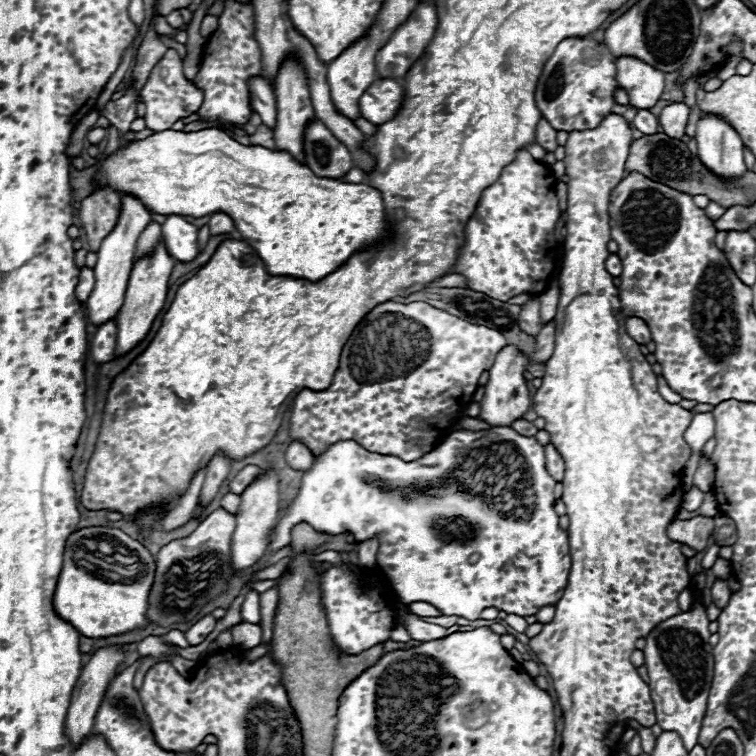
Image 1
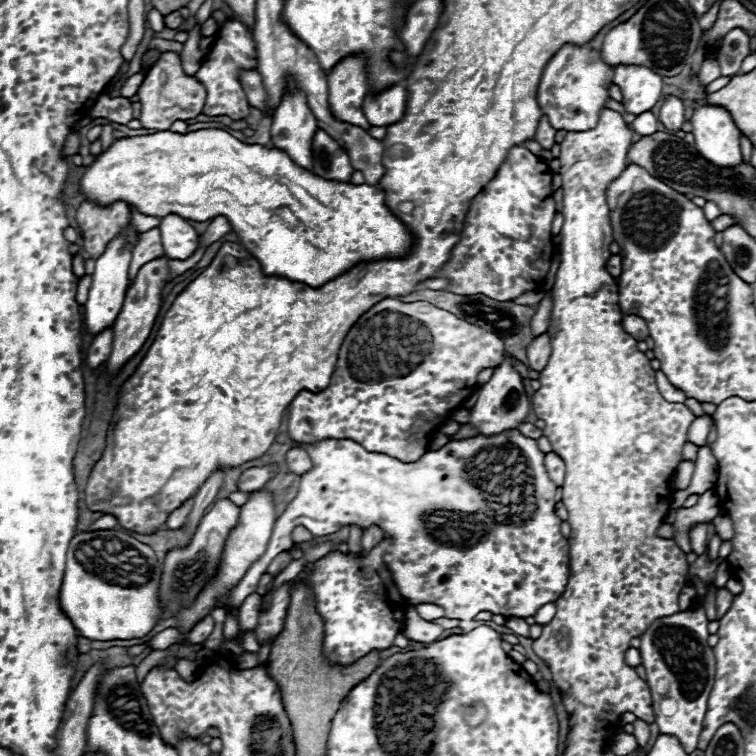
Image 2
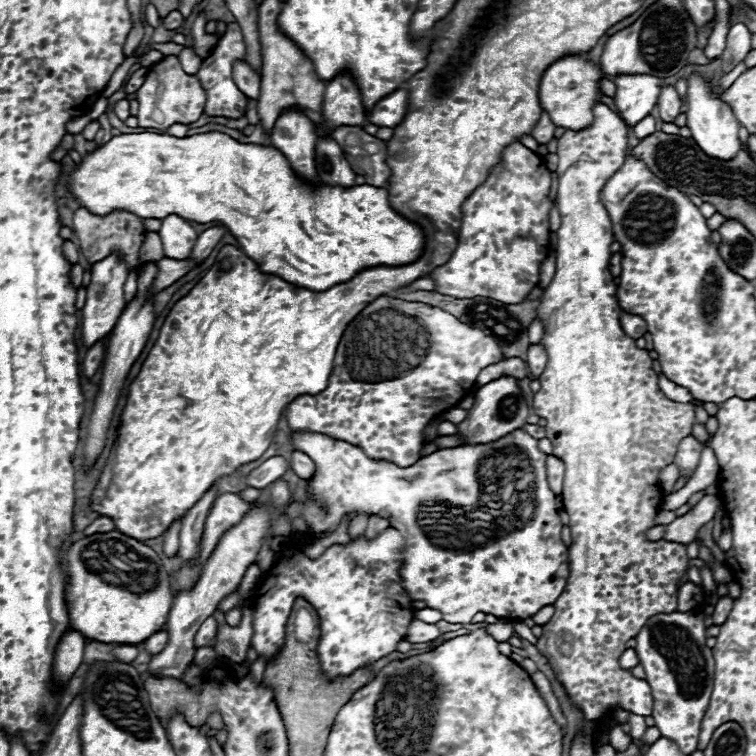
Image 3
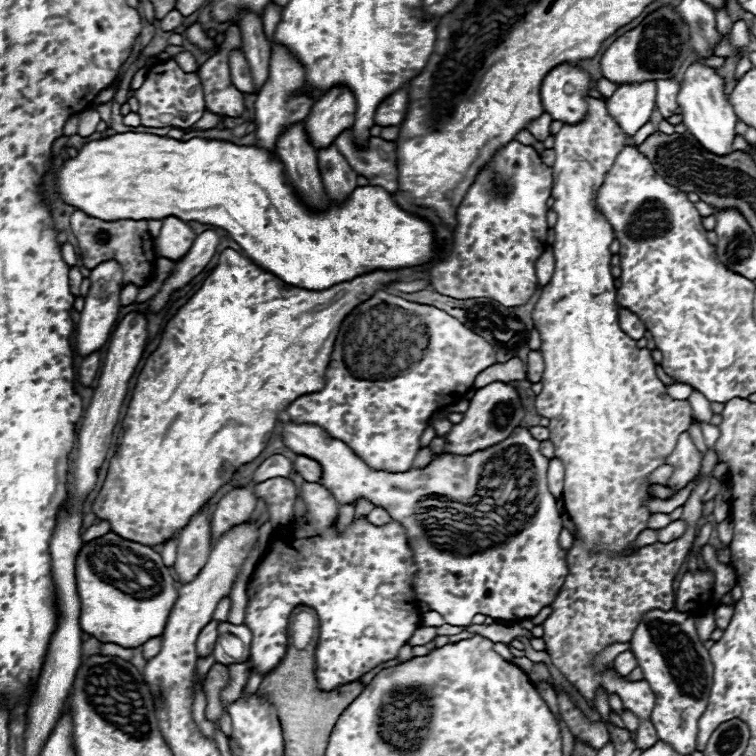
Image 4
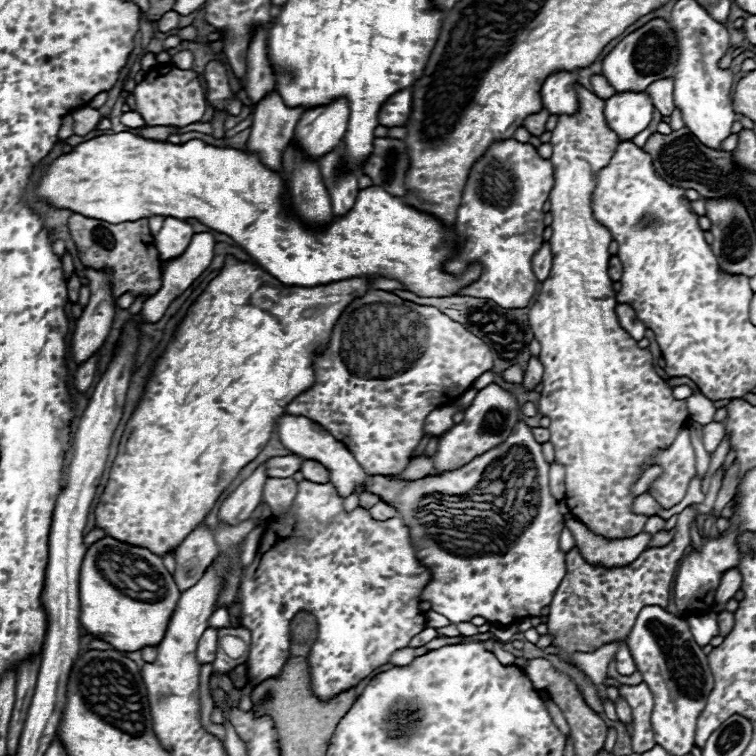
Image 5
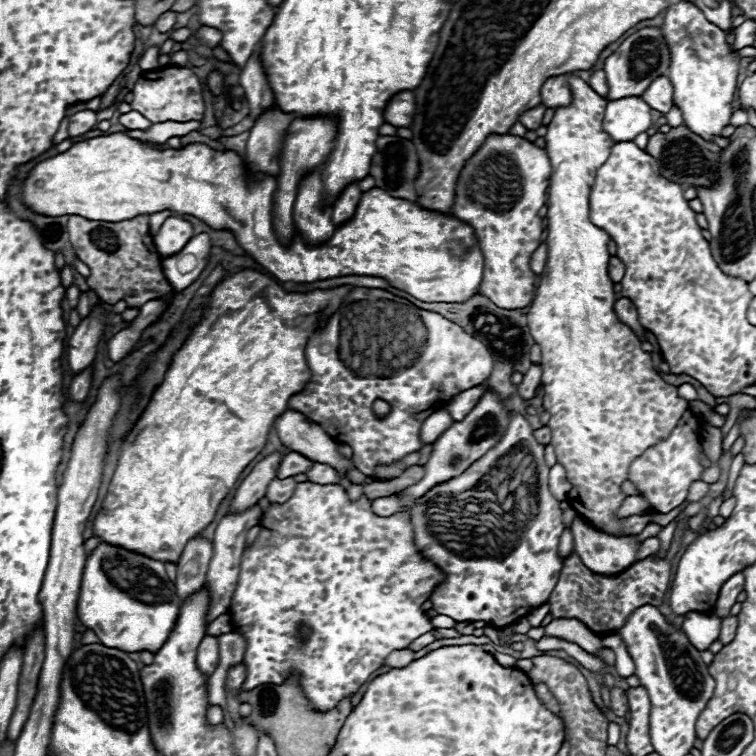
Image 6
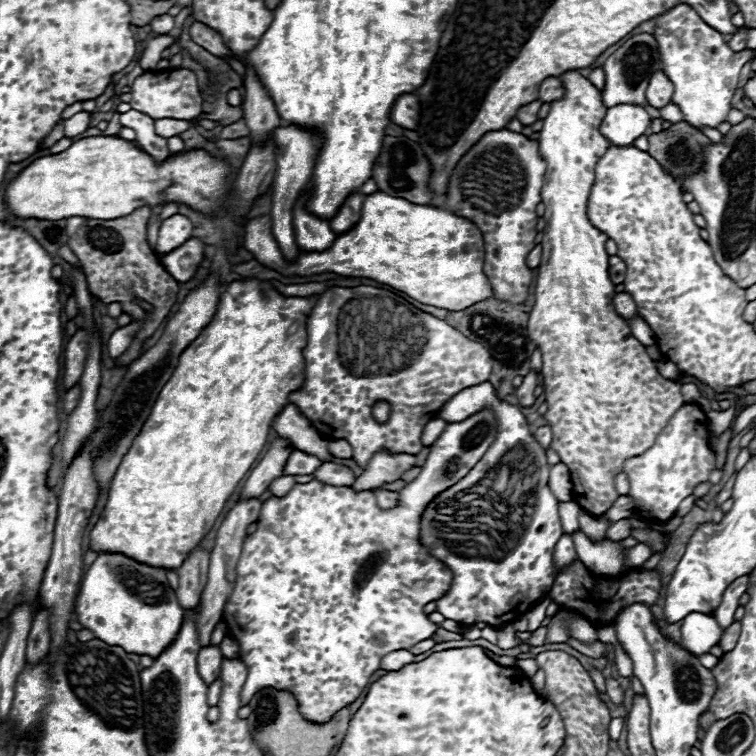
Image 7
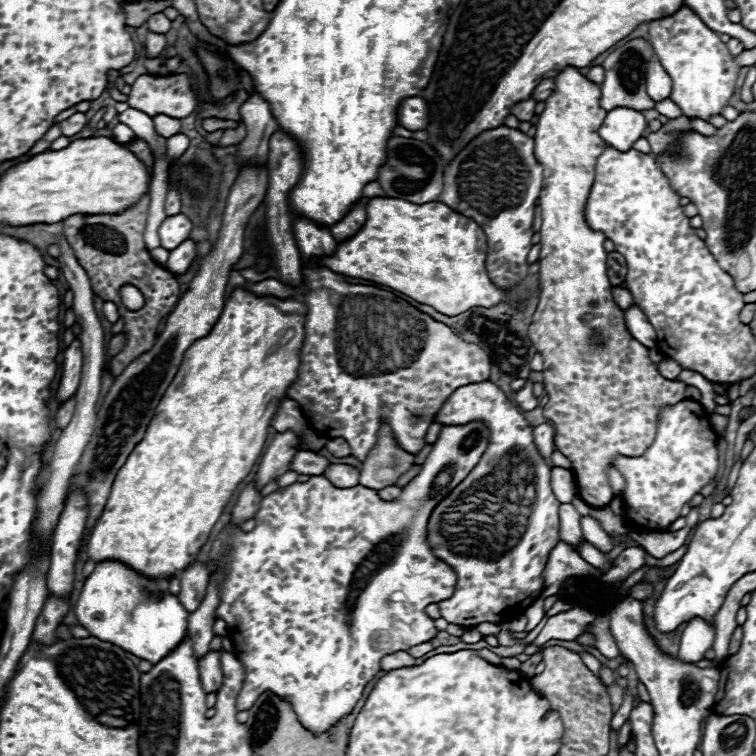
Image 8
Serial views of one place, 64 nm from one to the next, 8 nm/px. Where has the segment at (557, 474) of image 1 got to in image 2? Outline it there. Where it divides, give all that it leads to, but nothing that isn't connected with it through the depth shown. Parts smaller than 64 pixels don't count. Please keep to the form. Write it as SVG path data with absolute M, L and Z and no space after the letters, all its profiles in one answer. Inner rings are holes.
M554 452L546 454L546 470L548 470L550 480L556 486L562 486L562 482L564 482L564 460L558 454L554 454Z

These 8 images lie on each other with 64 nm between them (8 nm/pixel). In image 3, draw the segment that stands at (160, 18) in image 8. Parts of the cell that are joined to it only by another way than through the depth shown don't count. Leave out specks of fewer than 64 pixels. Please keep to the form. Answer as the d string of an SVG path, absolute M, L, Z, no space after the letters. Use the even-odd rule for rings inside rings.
M174 10L174 12L170 12L166 18L162 18L162 26L168 28L168 30L174 30L174 28L182 26L182 22L184 22L184 16L182 16L178 10Z

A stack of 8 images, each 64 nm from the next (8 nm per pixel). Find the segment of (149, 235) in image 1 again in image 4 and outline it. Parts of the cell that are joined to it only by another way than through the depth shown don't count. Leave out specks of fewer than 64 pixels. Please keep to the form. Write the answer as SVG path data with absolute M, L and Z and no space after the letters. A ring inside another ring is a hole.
M126 284L126 286L122 288L122 294L120 294L120 302L122 302L122 306L128 306L128 304L136 302L138 290L140 290L140 288L134 286L134 284Z

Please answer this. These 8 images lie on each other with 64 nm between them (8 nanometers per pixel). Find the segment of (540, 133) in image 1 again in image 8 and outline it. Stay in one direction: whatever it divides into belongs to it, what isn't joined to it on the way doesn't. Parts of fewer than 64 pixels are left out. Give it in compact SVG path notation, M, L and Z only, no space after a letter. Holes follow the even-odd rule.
M530 98L530 100L524 100L524 102L520 102L520 104L516 104L514 108L512 108L512 114L518 118L518 120L522 120L522 122L530 122L532 118L534 118L534 108L536 108L536 100L534 98Z

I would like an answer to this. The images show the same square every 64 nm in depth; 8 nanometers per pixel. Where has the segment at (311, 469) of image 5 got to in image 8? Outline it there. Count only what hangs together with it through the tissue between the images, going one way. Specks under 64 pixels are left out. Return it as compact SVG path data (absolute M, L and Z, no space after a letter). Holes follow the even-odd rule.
M330 464L322 472L322 476L330 478L330 482L334 482L334 486L338 488L352 488L352 486L358 486L360 472L348 464Z

